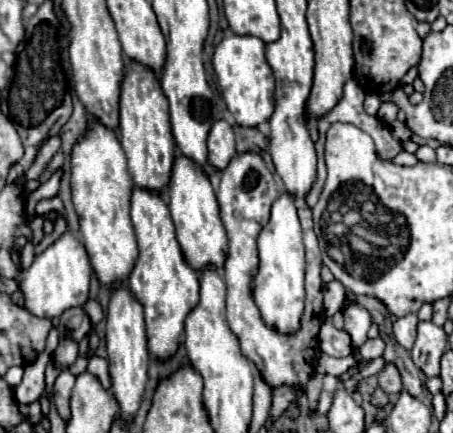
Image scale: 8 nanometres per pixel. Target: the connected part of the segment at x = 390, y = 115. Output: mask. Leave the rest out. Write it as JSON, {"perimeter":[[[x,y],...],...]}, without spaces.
{"perimeter":[[[382,103],[382,107],[380,107],[380,111],[378,111],[378,119],[380,121],[384,121],[384,123],[394,123],[396,121],[396,113],[398,113],[398,107],[394,105],[394,103]]]}

